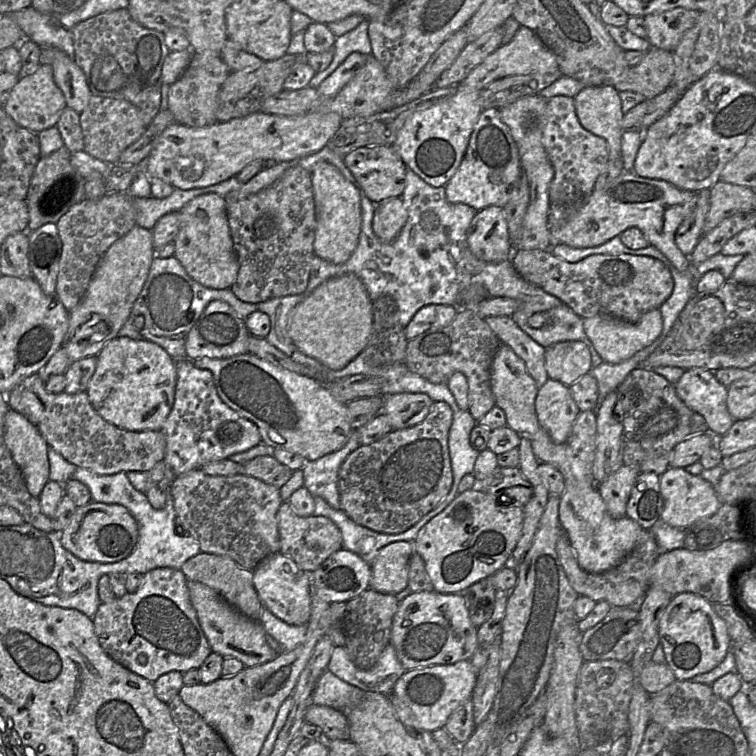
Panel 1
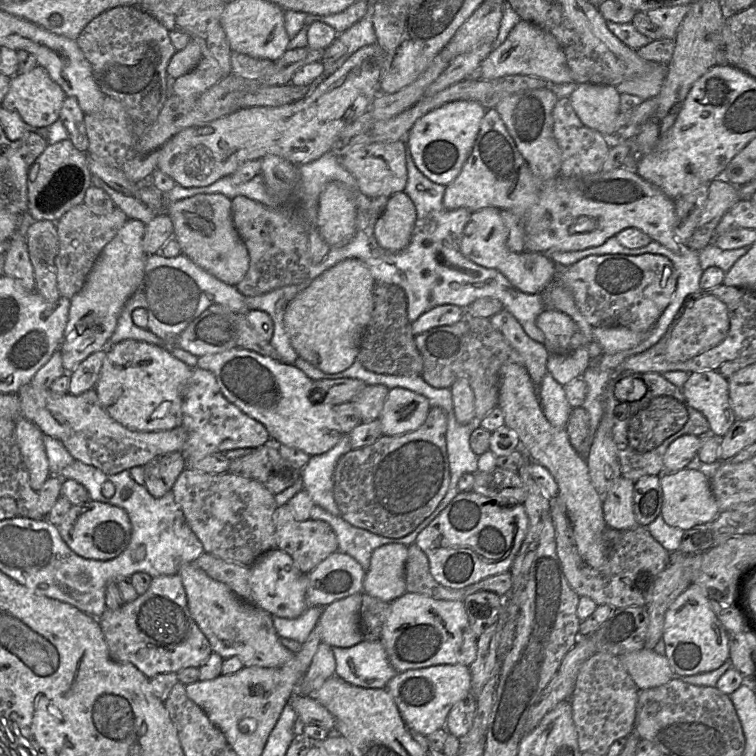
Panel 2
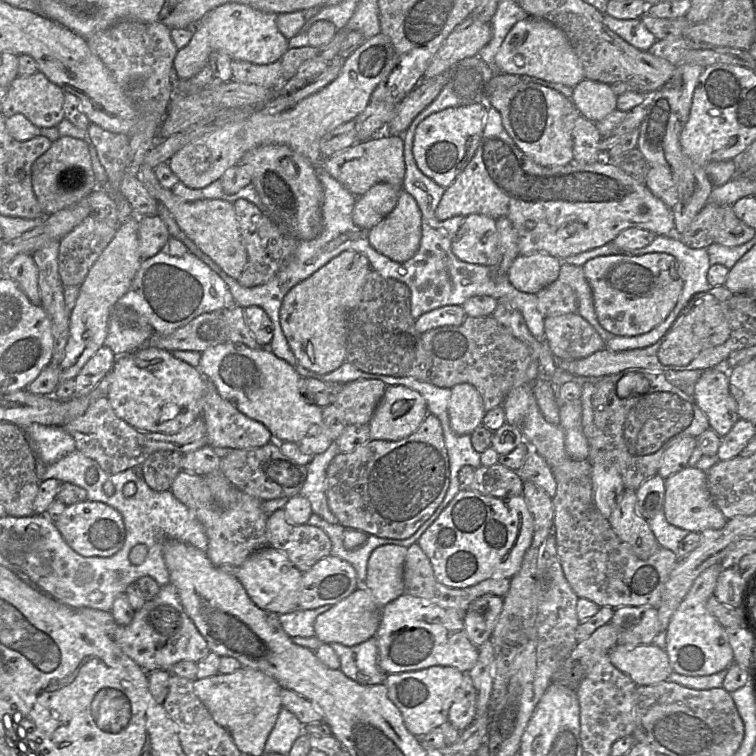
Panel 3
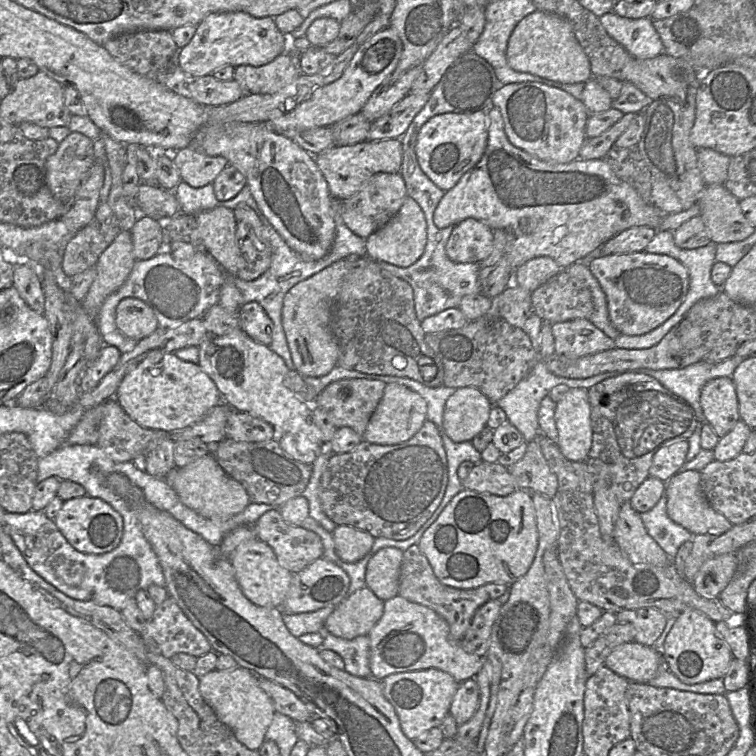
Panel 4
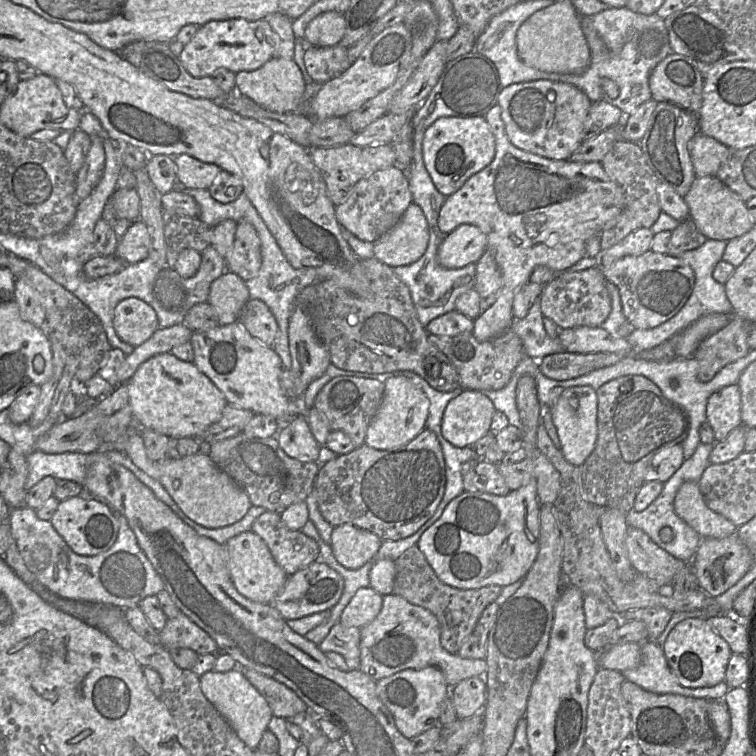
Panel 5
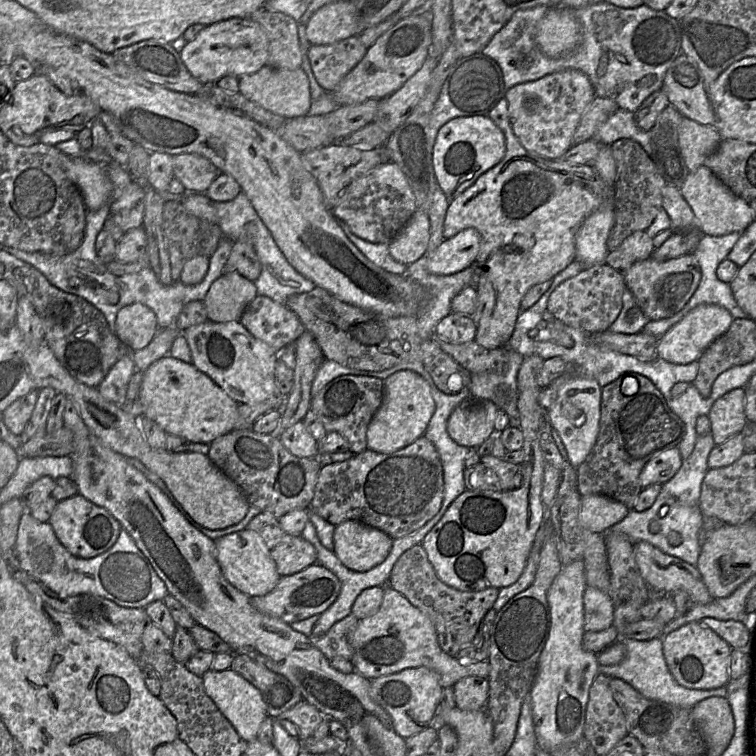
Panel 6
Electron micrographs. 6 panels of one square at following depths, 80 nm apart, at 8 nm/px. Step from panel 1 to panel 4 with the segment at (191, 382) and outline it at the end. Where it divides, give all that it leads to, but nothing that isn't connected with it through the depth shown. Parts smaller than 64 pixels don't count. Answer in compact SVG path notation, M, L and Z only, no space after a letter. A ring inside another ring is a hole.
M231 410L226 423L226 438L239 442L275 440L275 429L268 422L237 410Z

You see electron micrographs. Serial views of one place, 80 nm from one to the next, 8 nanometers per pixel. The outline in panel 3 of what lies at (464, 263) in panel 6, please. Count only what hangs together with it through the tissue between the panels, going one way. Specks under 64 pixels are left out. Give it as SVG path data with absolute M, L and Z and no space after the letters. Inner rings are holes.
M483 214L465 217L455 234L451 250L460 260L495 268L499 261L496 219Z

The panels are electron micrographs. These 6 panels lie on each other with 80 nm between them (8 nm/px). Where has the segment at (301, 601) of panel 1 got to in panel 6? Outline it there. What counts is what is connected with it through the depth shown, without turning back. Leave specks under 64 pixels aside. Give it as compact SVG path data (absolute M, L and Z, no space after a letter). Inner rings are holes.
M248 529L234 532L215 540L216 558L227 581L248 597L271 592L281 579L262 537Z

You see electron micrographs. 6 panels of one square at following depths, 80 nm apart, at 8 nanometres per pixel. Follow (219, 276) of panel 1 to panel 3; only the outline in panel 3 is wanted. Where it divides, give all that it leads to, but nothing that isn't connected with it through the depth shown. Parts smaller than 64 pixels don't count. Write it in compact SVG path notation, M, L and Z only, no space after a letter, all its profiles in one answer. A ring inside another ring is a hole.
M145 163L140 166L136 177L158 203L167 207L186 236L227 275L238 280L247 263L247 252L239 231L233 203L222 199L185 201L174 195L170 189L164 188L157 179L154 168Z

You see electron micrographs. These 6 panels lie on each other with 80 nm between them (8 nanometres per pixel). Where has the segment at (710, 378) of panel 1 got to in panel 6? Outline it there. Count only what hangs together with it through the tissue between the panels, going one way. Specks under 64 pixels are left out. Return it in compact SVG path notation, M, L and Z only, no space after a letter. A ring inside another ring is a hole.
M744 388L733 389L719 397L713 403L708 418L715 445L722 444L733 435L742 433L748 422L745 416Z

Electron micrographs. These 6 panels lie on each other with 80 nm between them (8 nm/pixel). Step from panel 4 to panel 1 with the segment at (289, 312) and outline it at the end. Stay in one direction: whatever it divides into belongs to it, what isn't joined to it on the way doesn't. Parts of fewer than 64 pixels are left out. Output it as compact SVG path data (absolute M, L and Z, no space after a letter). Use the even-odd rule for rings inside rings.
M354 274L324 281L289 316L289 334L296 349L332 370L344 368L365 349L372 326L373 302L362 280Z

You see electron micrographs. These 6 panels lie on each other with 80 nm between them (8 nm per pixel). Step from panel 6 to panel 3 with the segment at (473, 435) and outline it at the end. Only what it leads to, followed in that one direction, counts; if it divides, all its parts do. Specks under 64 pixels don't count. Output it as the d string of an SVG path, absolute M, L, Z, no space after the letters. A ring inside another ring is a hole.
M468 383L457 384L448 403L451 429L457 435L471 435L483 423L486 414L481 395Z

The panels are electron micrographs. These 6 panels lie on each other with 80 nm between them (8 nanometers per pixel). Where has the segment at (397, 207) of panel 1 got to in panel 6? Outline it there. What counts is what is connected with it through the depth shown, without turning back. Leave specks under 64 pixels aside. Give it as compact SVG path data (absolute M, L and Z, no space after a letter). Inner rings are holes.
M416 210L407 224L388 243L389 253L399 263L410 265L427 250L430 220L422 210Z

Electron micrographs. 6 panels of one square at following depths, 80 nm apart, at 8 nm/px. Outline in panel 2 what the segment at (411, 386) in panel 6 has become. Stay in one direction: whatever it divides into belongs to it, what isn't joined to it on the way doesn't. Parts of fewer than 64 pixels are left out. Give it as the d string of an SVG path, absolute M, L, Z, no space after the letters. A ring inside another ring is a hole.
M392 388L379 416L382 434L401 435L419 428L431 406L428 399L405 388Z

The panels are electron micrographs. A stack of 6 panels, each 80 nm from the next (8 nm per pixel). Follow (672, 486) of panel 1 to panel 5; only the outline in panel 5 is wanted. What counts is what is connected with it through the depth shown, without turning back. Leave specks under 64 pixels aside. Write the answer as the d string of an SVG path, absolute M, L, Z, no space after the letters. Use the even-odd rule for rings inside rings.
M684 482L675 495L673 505L676 514L702 538L723 538L737 531L730 520L707 506L697 482Z

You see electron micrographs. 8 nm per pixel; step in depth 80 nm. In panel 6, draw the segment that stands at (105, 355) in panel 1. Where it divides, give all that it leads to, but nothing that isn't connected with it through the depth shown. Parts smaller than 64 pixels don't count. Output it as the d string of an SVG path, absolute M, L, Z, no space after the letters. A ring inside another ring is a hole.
M171 355L160 358L143 371L139 401L144 417L156 422L167 434L183 437L191 443L209 445L214 439L236 429L239 404L192 363L185 363Z

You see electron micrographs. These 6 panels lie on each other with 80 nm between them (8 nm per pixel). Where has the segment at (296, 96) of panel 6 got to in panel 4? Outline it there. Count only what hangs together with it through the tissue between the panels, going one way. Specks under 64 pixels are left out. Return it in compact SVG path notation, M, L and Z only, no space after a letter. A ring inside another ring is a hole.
M281 54L260 67L249 65L234 69L234 80L246 94L273 94L291 84L299 75L298 58Z

